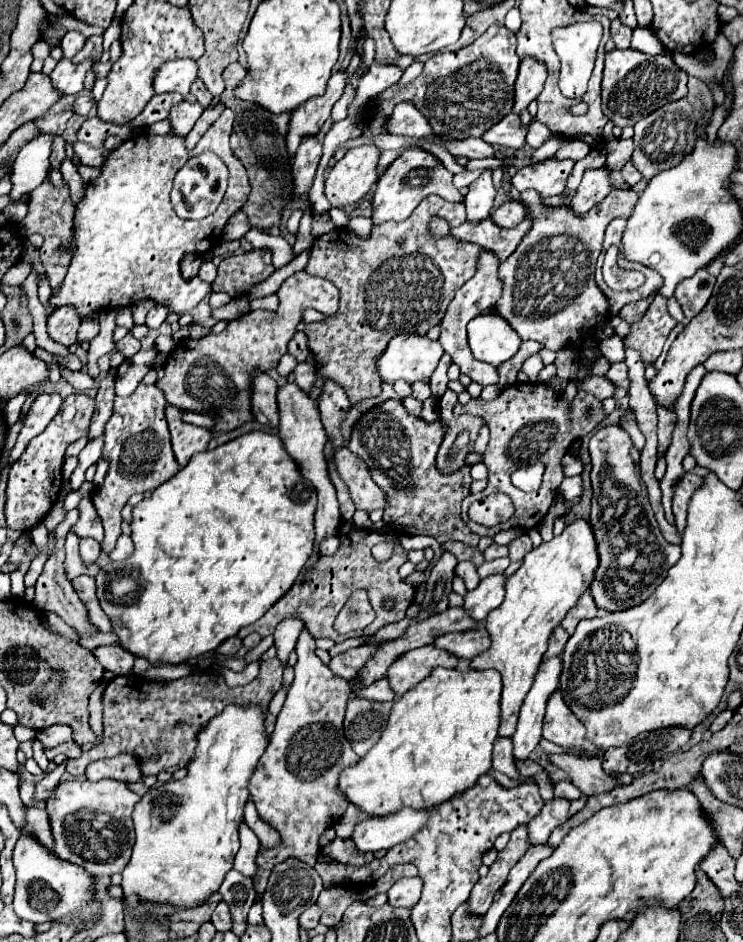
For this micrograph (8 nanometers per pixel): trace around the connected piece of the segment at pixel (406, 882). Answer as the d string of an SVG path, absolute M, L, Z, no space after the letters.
M420 877L398 879L392 885L392 889L388 891L388 903L394 905L394 907L408 907L408 909L412 909L412 905L416 905L416 901L420 899L422 885L424 885L424 881L420 881Z

